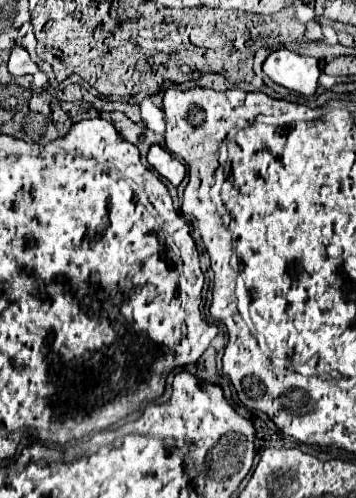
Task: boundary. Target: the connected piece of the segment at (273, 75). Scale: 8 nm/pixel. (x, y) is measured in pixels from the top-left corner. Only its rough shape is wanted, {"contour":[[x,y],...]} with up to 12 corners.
{"contour":[[283,47],[263,73],[295,93],[313,95],[319,61]]}

